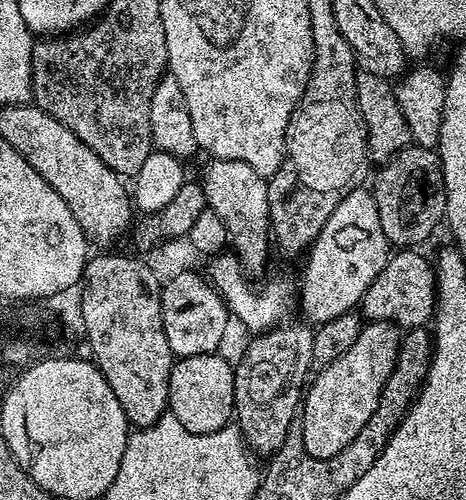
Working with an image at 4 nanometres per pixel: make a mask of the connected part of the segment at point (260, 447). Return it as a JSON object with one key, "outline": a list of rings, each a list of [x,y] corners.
{"outline":[[[304,322],[284,323],[277,323],[263,334],[253,335],[240,361],[234,364],[234,420],[245,444],[257,457],[270,458],[282,442],[286,442],[286,434],[297,423],[306,381],[314,368],[313,329]]]}

